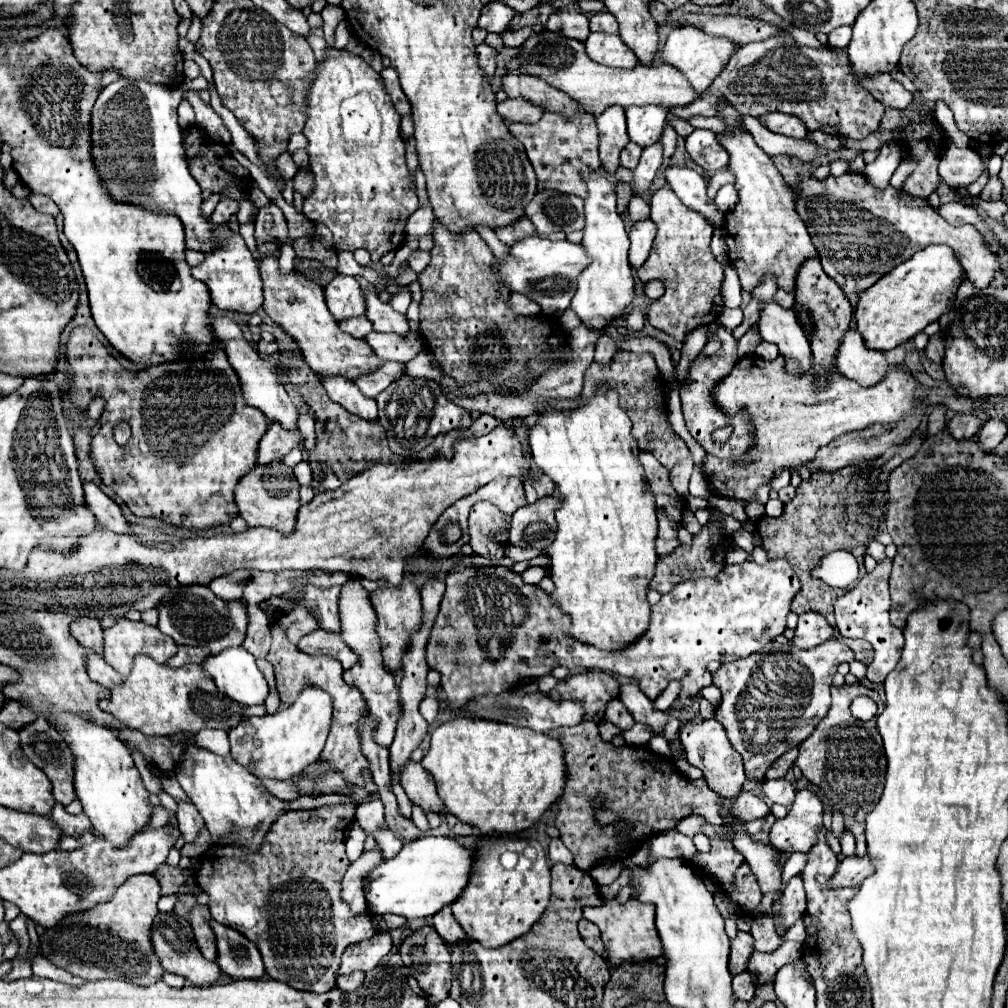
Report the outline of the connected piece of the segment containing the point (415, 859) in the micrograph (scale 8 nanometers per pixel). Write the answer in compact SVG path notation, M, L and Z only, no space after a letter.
M422 836L390 858L376 864L364 878L364 896L372 914L398 914L406 920L430 918L442 906L450 904L460 896L460 888L468 882L468 868L472 856L456 840L448 836Z

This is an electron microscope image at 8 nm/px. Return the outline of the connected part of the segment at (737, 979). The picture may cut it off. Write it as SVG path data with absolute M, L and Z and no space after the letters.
M742 972L734 976L734 982L732 982L732 988L734 988L734 996L738 1000L752 1000L754 996L754 982L752 982L752 976L748 972Z

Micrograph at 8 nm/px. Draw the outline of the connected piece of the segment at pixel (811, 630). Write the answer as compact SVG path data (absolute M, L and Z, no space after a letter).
M806 612L798 618L798 628L794 630L792 644L798 648L812 648L832 638L832 626L818 612Z

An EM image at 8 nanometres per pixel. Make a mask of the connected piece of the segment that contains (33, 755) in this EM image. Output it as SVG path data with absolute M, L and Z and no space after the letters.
M42 716L36 718L34 722L26 724L24 728L18 730L20 734L20 746L24 756L36 764L52 782L52 796L56 802L60 802L62 806L68 806L76 794L72 788L72 754L68 752L68 746L64 744L64 738L58 734L58 730L54 726L50 726Z

